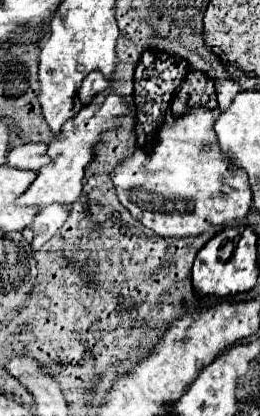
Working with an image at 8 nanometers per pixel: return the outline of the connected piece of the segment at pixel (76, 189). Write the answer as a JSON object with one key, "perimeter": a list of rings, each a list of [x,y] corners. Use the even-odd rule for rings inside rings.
{"perimeter":[[[110,92],[104,96],[102,102],[90,102],[86,104],[70,122],[66,122],[66,138],[54,138],[52,144],[48,146],[48,156],[50,164],[44,166],[38,172],[38,178],[30,184],[30,188],[16,200],[18,206],[52,206],[52,204],[62,204],[66,208],[72,208],[72,204],[78,200],[82,192],[82,176],[84,168],[92,160],[92,148],[98,142],[98,136],[114,126],[114,118],[128,112],[126,104],[116,92]]]}

